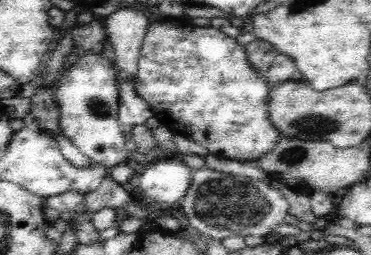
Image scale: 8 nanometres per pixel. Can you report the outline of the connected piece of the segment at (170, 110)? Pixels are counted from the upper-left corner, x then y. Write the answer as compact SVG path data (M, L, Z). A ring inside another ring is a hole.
M181 17L150 23L147 31L145 31L142 48L140 49L138 72L137 83L134 86L135 91L141 96L141 99L144 99L151 106L153 116L159 120L159 123L167 126L174 134L183 134L191 137L201 147L205 147L209 154L240 162L253 163L262 155L273 151L281 139L279 130L273 125L270 118L270 95L273 85L269 84L269 80L267 80L267 71L257 71L247 59L246 46L239 43L236 37L225 35L225 32L217 28L188 24Z

